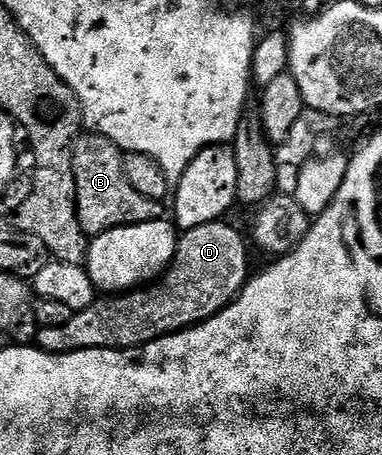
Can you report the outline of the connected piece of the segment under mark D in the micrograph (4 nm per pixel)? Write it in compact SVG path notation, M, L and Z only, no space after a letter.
M222 220L214 223L207 223L206 226L194 227L187 229L183 235L176 241L176 253L171 264L168 265L166 271L155 282L149 283L147 286L141 286L135 290L129 290L123 294L108 294L103 298L98 298L90 306L86 306L86 310L74 312L70 318L70 322L66 322L66 326L50 326L49 328L40 328L36 333L35 343L43 348L46 352L77 352L78 350L94 350L95 348L143 348L145 344L154 342L159 336L166 336L173 332L183 332L185 328L190 328L194 324L200 324L203 320L210 319L214 314L218 314L228 304L235 300L232 295L234 290L241 289L238 287L240 280L248 280L248 256L246 248L241 243L239 232L228 223Z

